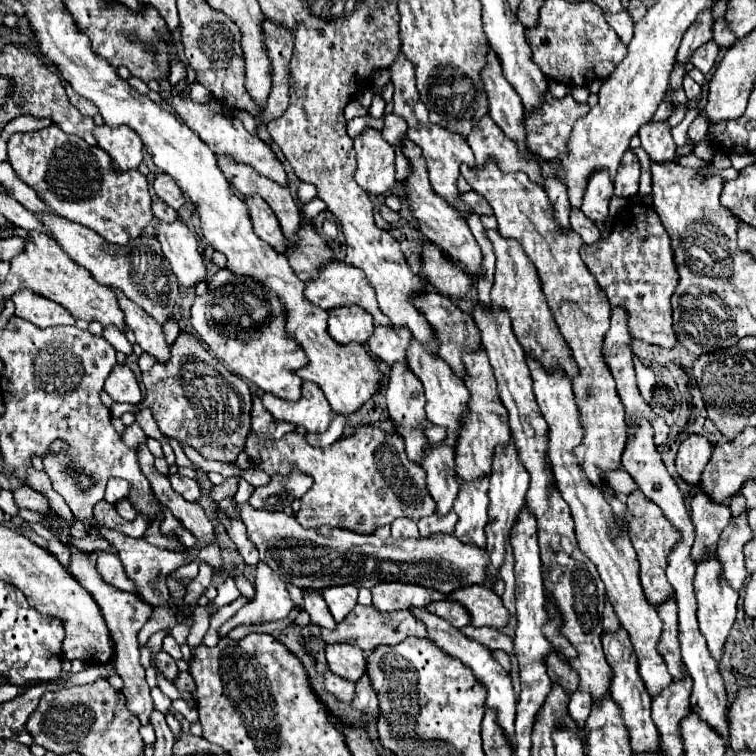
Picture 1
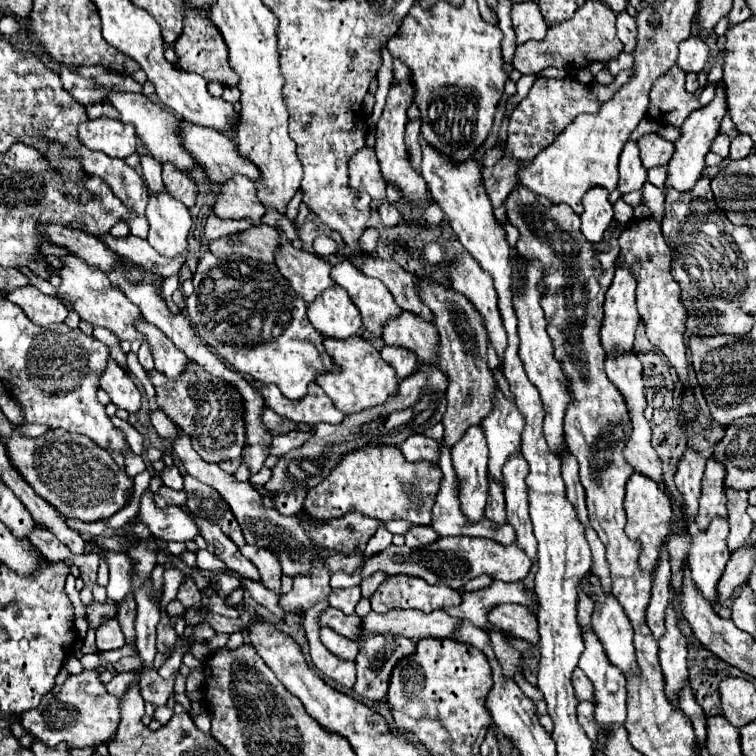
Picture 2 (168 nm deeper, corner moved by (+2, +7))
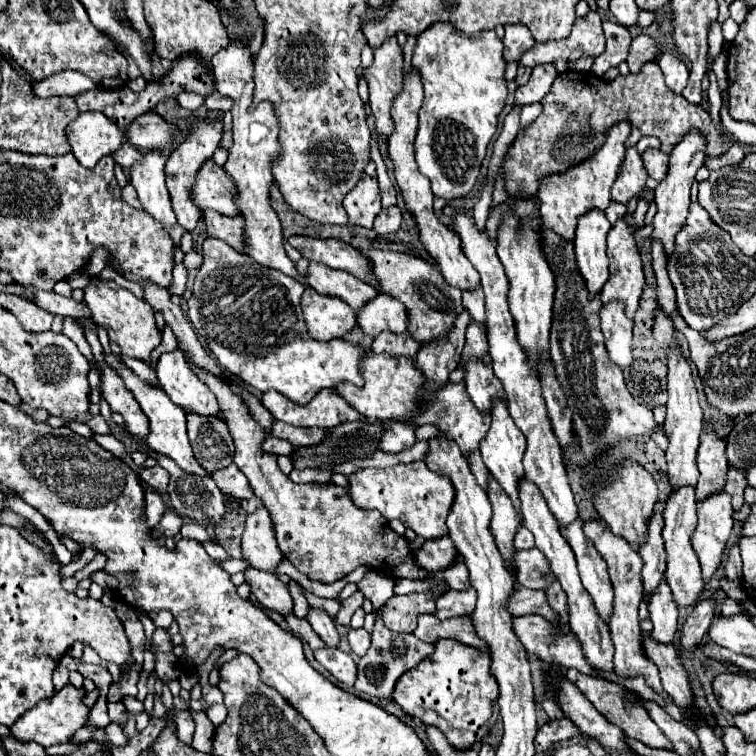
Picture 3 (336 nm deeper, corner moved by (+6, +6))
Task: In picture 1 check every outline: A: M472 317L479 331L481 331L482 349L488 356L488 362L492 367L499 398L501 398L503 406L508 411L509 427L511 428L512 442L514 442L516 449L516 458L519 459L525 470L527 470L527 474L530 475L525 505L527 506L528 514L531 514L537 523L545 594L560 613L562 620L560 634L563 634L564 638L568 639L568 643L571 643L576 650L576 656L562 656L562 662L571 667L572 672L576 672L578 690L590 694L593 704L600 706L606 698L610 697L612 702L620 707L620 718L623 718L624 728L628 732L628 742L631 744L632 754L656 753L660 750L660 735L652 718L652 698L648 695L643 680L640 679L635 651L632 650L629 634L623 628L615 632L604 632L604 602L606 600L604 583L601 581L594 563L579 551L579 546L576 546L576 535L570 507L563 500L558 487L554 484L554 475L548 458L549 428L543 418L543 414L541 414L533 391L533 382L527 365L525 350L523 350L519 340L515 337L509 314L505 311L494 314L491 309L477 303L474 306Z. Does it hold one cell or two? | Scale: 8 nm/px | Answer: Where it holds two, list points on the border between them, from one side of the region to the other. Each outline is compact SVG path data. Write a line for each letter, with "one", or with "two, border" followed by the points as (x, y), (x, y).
A: two, border (603, 631), (601, 633), (602, 650), (606, 661), (613, 671), (609, 696)

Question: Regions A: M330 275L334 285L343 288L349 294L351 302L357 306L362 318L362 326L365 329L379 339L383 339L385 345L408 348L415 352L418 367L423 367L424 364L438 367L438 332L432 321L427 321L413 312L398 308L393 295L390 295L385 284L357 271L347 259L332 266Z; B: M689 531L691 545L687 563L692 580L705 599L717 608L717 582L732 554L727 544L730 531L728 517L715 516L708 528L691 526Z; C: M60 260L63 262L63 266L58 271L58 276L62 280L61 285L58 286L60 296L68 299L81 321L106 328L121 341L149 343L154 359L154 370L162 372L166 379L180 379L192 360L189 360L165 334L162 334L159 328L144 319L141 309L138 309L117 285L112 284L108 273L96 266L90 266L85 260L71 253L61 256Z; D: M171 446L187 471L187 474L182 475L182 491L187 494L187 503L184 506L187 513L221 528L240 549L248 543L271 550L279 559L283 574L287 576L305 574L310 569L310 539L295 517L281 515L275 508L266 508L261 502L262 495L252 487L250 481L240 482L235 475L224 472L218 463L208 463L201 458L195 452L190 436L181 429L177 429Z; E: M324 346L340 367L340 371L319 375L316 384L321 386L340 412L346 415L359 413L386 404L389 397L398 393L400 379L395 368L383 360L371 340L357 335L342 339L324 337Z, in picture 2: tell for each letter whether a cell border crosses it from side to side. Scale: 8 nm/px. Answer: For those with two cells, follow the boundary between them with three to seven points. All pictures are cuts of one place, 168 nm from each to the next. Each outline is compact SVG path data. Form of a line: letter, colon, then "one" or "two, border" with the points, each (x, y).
A: two, border (402, 309), (382, 326), (381, 337)
B: one
C: two, border (143, 319), (138, 320), (135, 326), (144, 336), (146, 342)
D: two, border (187, 474), (189, 473), (210, 485), (224, 499), (246, 542)
E: one

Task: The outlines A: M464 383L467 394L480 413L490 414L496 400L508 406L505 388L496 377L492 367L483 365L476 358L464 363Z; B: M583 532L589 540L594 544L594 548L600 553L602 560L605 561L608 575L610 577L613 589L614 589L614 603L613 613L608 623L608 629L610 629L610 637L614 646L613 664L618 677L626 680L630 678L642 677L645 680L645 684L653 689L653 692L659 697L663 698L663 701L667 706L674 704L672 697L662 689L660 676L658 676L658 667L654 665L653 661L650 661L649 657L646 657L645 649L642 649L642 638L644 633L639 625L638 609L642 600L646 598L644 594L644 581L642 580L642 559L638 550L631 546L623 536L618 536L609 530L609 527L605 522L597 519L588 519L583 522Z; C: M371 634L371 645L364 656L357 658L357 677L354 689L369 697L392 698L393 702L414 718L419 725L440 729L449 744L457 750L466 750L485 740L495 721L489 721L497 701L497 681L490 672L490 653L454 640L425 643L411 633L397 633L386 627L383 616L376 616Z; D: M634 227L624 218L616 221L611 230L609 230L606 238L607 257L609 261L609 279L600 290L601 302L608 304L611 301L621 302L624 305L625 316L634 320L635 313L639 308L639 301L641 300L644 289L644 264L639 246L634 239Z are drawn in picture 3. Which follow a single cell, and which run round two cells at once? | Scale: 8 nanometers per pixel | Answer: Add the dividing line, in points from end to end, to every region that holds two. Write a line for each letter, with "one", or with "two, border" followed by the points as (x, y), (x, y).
A: one
B: one
C: two, border (434, 644), (432, 651), (428, 655), (405, 671), (396, 680), (391, 696)
D: one

